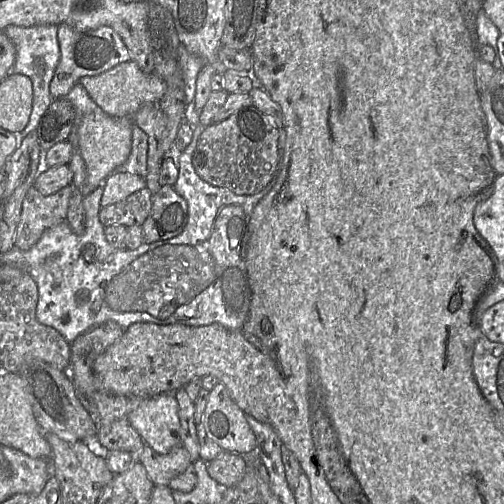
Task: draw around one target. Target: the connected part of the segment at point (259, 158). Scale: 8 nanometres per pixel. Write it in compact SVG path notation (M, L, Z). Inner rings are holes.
M250 104L225 120L205 127L192 157L193 167L205 182L240 195L253 195L270 182L278 164L280 131L261 110Z

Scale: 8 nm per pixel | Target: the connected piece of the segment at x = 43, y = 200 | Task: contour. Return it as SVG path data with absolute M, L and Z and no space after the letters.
M33 185L27 191L17 225L14 246L27 250L42 236L45 230L66 220L73 185L68 185L54 194L42 195Z

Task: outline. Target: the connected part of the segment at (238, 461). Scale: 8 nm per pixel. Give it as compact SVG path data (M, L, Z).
M222 451L207 462L207 472L212 479L226 487L233 487L244 477L247 459L238 453Z

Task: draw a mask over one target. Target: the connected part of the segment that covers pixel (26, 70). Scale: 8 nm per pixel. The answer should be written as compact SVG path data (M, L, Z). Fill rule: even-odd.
M42 24L31 27L13 25L2 30L2 32L14 44L16 49L15 62L11 73L27 76L31 80L33 87L32 111L28 124L23 131L14 132L18 141L21 141L25 135L36 128L40 117L53 101L49 87L60 58L57 31L58 26L52 24Z

